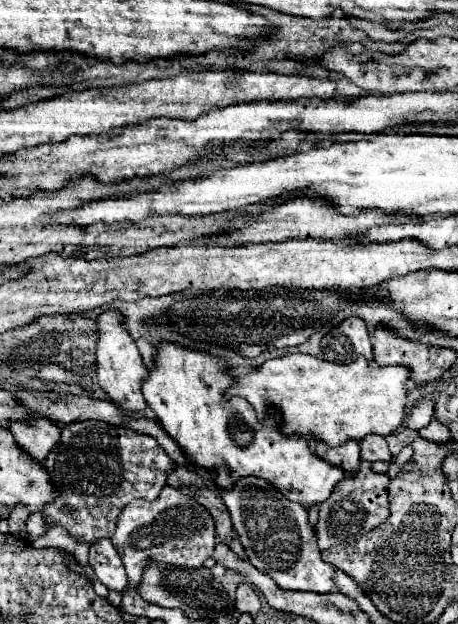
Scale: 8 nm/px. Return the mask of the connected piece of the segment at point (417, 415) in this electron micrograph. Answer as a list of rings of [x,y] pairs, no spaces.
[[[421,397],[407,417],[407,427],[415,431],[419,431],[421,427],[427,427],[429,421],[433,419],[433,411],[435,411],[433,397]]]

